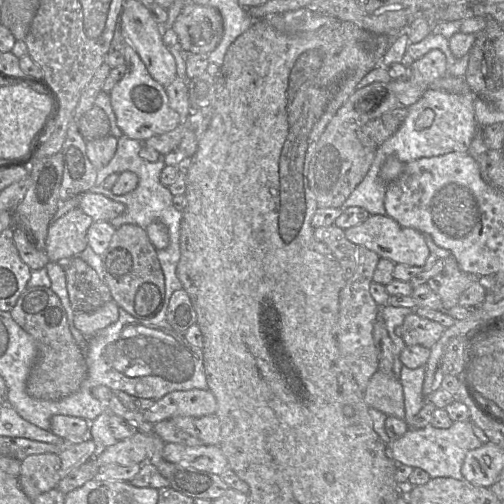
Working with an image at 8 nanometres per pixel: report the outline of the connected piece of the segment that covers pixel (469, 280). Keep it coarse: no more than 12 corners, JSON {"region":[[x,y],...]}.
{"region":[[453,257],[427,285],[444,311],[479,279],[460,269]]}

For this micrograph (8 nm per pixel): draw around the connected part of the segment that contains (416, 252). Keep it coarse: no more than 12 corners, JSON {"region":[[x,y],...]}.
{"region":[[387,215],[345,230],[357,247],[421,267],[426,237]]}

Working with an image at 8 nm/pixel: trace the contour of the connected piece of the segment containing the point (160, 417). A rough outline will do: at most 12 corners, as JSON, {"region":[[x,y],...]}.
{"region":[[210,390],[166,394],[143,412],[155,424],[215,415]]}

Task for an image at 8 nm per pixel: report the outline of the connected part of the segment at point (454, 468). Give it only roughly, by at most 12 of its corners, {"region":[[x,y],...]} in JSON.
{"region":[[473,424],[408,429],[391,441],[395,463],[431,478],[465,480]]}

